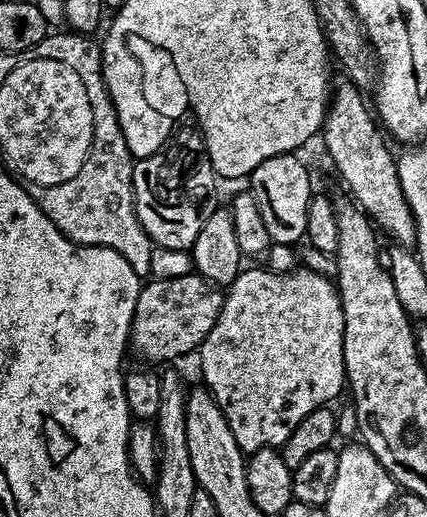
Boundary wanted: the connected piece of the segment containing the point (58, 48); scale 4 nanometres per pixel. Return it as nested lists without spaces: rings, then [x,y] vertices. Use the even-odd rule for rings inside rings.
[[[63,31],[50,32],[37,47],[32,49],[31,55],[32,58],[53,59],[60,63],[65,63],[66,66],[77,71],[77,75],[82,77],[82,86],[85,87],[85,92],[89,97],[89,105],[92,107],[93,113],[92,145],[88,152],[88,157],[84,161],[84,165],[73,179],[69,179],[68,182],[55,186],[39,186],[30,183],[26,186],[27,194],[35,200],[37,207],[41,207],[43,214],[70,241],[76,241],[78,245],[109,247],[122,255],[125,263],[129,263],[133,267],[133,271],[138,277],[141,279],[150,278],[151,268],[149,267],[149,259],[153,256],[153,243],[149,239],[145,227],[141,227],[141,223],[137,219],[135,196],[133,195],[133,171],[135,170],[136,158],[132,157],[129,151],[129,143],[125,141],[121,123],[117,119],[117,111],[113,107],[113,99],[109,95],[107,84],[103,78],[102,46],[98,40],[86,34],[80,34],[74,31],[66,31],[67,33],[59,32]]]

